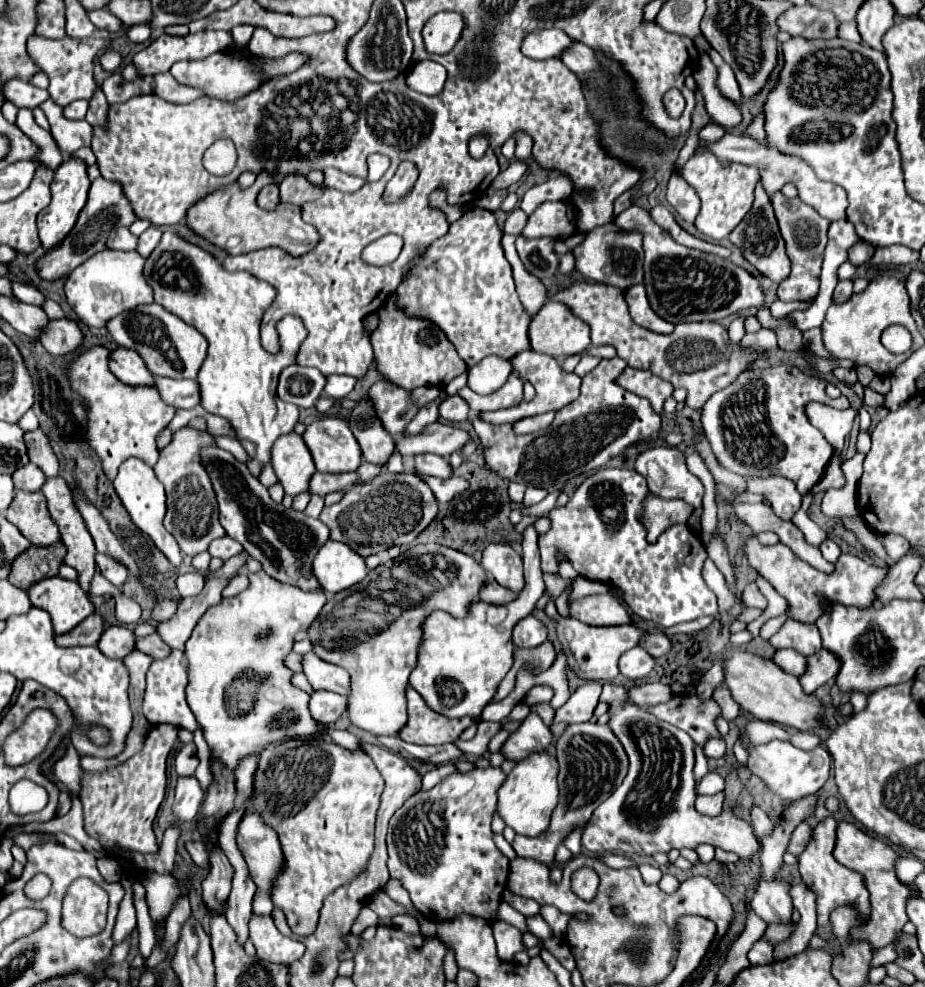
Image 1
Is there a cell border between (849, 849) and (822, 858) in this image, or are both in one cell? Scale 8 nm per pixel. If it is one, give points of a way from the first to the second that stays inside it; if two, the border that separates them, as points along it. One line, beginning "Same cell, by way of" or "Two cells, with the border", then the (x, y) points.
Two cells, with the border (837, 823), (833, 855), (836, 862), (862, 875), (864, 884), (869, 892), (871, 904), (871, 917), (867, 919)

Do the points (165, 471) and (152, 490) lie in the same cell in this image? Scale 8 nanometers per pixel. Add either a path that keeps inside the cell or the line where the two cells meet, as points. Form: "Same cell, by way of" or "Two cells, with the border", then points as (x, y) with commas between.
Two cells, with the border (153, 467), (156, 478), (158, 478), (158, 480), (164, 485), (165, 488), (167, 498), (167, 512), (163, 521), (165, 526)

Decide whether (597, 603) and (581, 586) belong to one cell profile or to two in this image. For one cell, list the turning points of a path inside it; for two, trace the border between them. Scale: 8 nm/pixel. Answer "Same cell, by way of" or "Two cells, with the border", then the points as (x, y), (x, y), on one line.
Two cells, with the border (569, 604), (573, 601), (585, 598), (586, 596), (591, 596), (592, 594), (606, 594), (606, 592), (611, 591)

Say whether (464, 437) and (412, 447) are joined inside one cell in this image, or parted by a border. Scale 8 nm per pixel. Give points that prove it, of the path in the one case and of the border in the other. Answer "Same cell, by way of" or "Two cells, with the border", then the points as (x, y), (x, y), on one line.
Same cell, by way of (450, 442)

